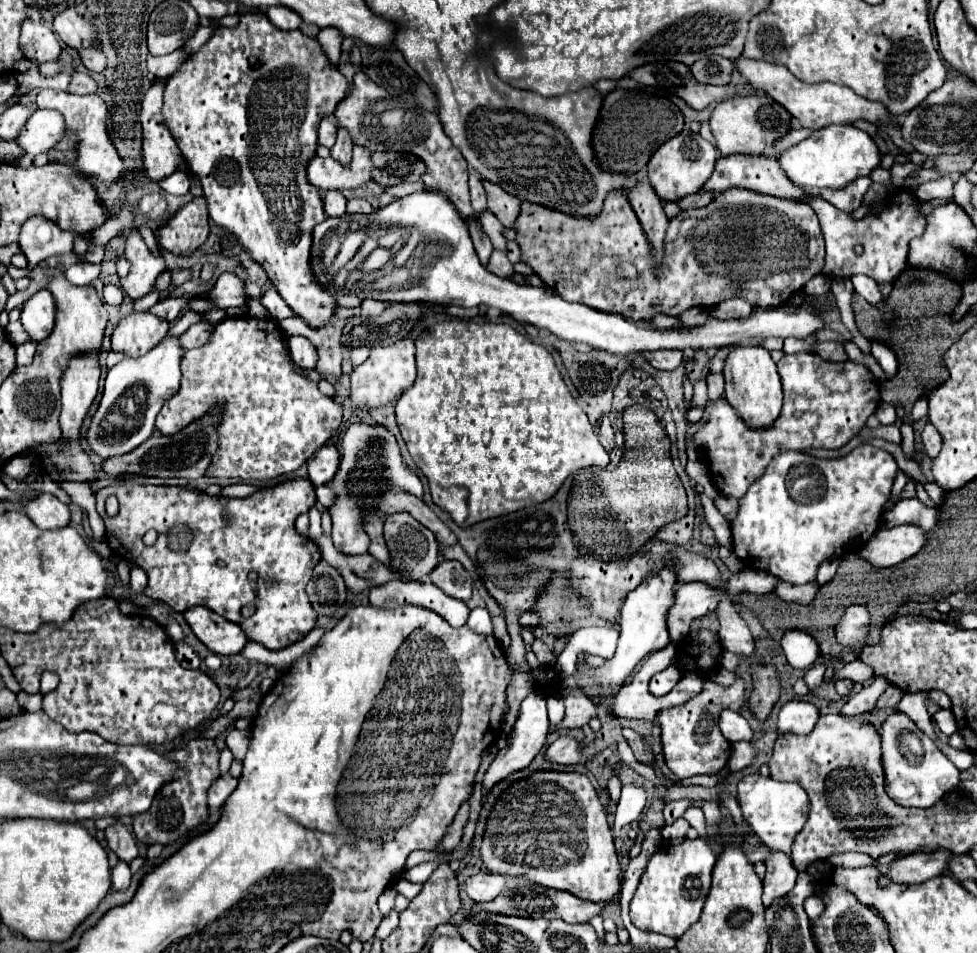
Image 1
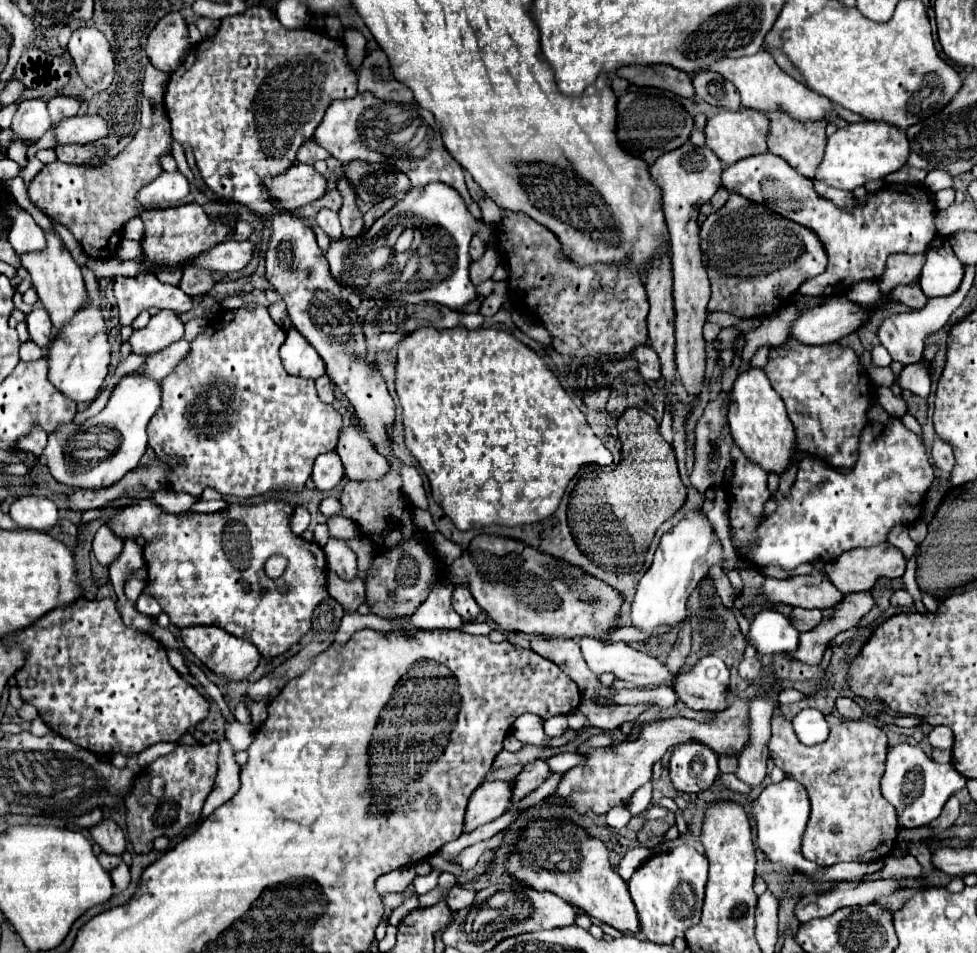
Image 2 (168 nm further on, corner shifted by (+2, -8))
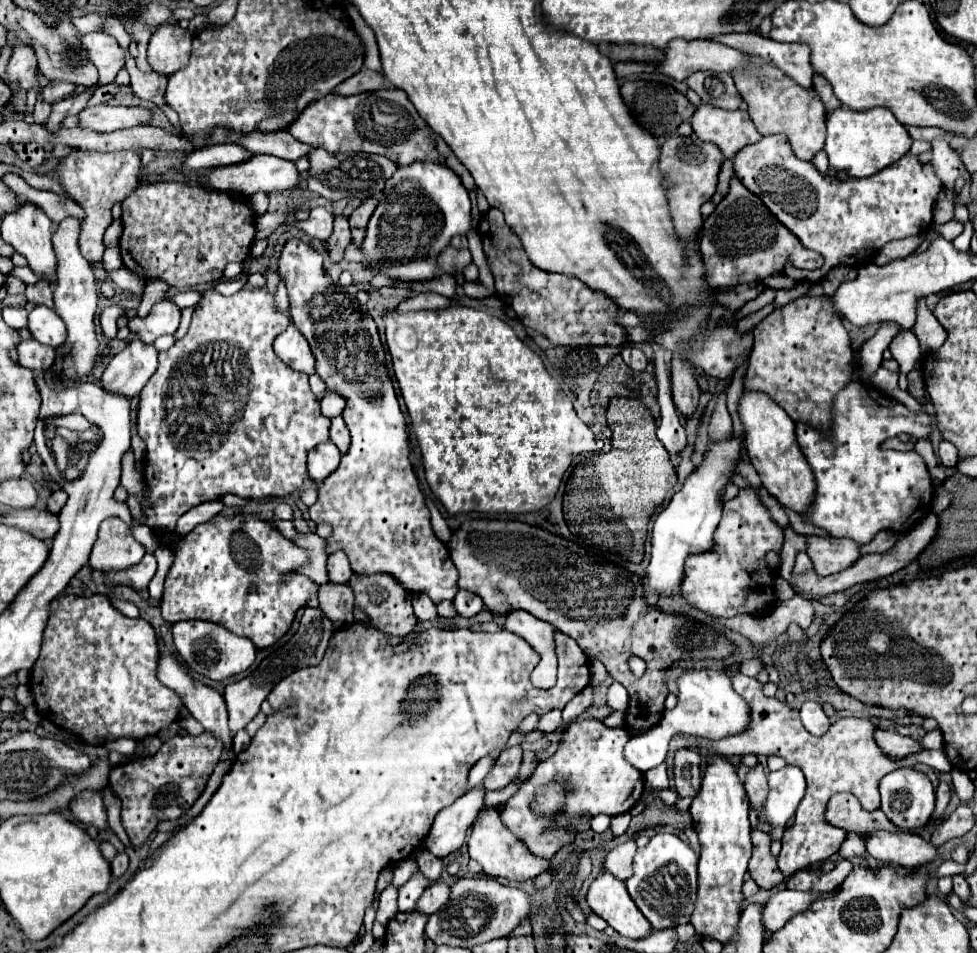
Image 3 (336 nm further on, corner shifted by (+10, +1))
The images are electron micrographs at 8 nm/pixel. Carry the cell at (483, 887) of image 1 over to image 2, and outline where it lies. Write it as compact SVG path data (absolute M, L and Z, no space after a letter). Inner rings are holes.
M454 886L450 888L450 892L446 894L446 906L452 910L452 912L458 912L462 908L470 908L474 904L474 898L476 898L476 892L474 890L466 890L462 886Z

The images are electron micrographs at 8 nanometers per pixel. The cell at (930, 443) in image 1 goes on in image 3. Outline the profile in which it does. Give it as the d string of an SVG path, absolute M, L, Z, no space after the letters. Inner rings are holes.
M940 441L940 445L938 445L938 457L940 457L944 467L954 467L958 463L958 451L948 441Z

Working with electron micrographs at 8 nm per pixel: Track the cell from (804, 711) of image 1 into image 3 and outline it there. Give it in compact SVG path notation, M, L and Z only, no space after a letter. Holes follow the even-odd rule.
M806 701L800 707L800 719L802 719L804 729L816 737L826 733L830 727L830 719L824 715L820 703L814 703L814 701Z

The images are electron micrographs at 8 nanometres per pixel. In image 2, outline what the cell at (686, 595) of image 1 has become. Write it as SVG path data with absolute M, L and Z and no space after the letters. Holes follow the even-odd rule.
M820 570L790 580L766 578L762 586L762 596L790 606L820 608L820 610L832 608L844 600L844 594Z

